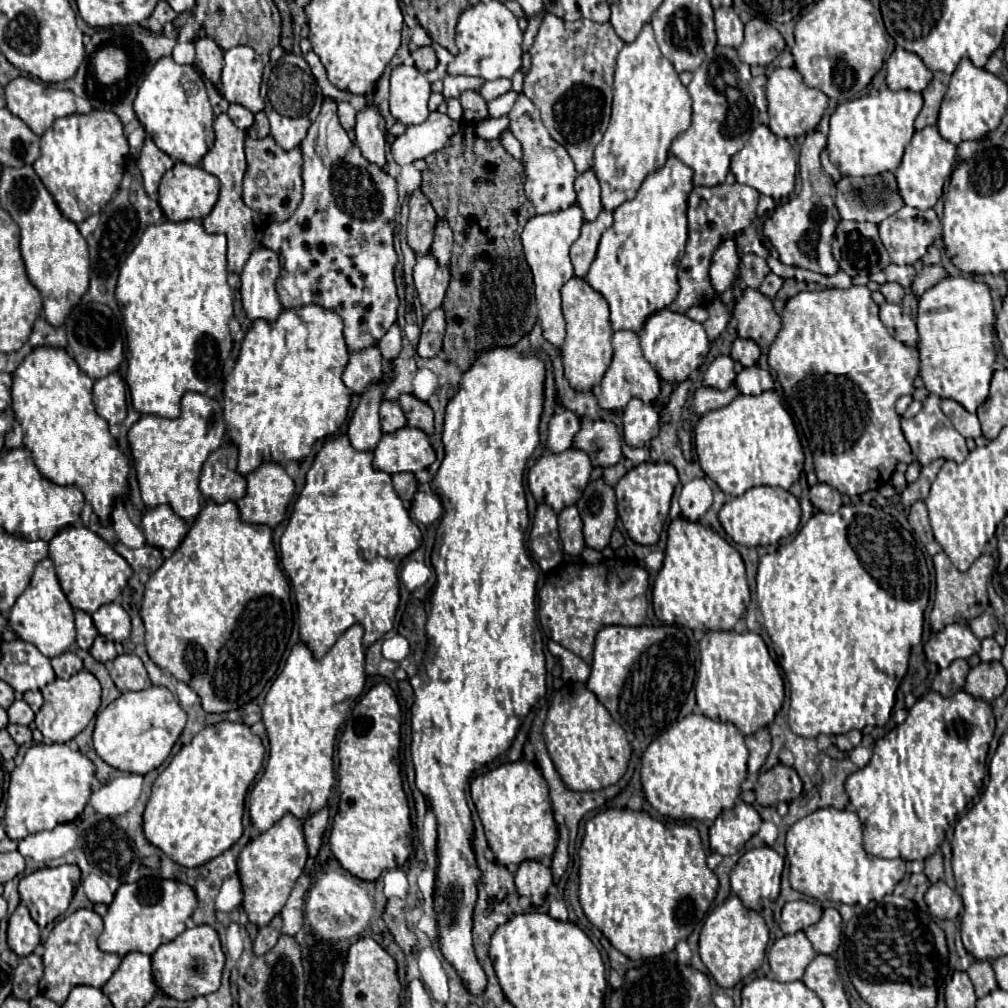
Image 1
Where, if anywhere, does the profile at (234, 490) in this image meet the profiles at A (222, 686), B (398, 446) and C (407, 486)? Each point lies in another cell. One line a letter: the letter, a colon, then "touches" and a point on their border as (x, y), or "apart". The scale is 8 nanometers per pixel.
A: touches (220, 503)
B: apart
C: apart

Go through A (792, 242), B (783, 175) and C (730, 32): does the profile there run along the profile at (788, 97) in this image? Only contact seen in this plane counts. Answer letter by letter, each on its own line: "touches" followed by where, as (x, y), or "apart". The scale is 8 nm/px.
A: touches (808, 132)
B: touches (778, 135)
C: apart

